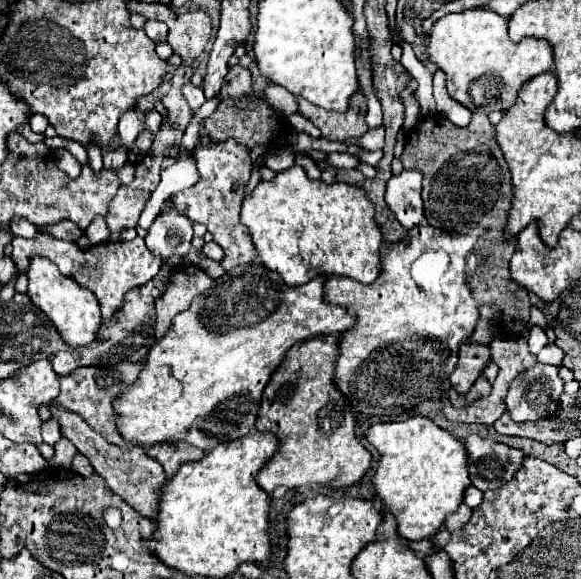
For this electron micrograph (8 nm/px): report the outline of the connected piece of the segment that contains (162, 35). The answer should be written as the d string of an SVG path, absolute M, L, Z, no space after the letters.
M146 21L146 23L144 23L144 33L146 33L152 41L160 43L160 41L166 41L166 37L168 37L168 27L166 27L162 21Z

